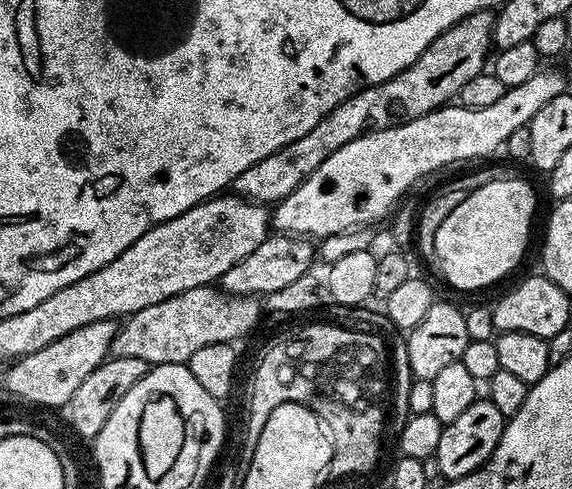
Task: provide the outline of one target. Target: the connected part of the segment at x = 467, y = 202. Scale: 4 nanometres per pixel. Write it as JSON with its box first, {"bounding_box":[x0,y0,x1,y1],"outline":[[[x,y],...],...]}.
{"bounding_box":[436,177,536,289],"outline":[[[500,177],[473,188],[438,227],[436,260],[440,273],[456,289],[484,289],[500,281],[528,249],[536,193],[520,177]]]}

